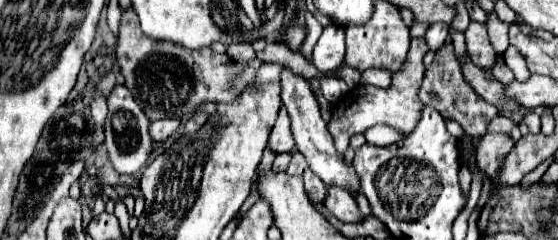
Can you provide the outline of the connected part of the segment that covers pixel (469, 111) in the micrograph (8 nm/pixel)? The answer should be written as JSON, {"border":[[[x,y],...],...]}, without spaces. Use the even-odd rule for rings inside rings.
{"border":[[[446,43],[440,51],[436,51],[434,63],[426,69],[426,75],[424,75],[424,81],[422,81],[422,87],[420,87],[418,95],[420,95],[420,101],[424,105],[432,105],[434,109],[438,109],[442,113],[442,117],[458,121],[462,125],[464,133],[472,135],[472,139],[480,139],[488,131],[488,123],[498,115],[498,109],[492,103],[488,103],[482,97],[478,97],[476,91],[472,91],[472,87],[468,87],[468,83],[464,83],[460,63],[454,57],[452,43]],[[432,91],[438,93],[440,101],[430,99]]]}

